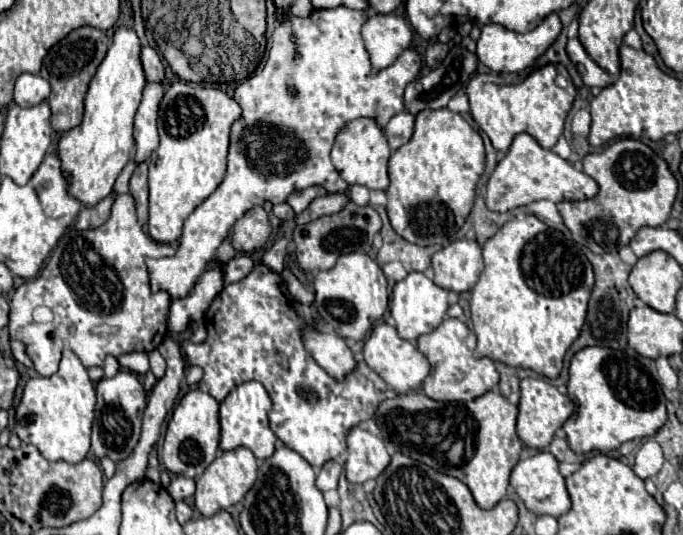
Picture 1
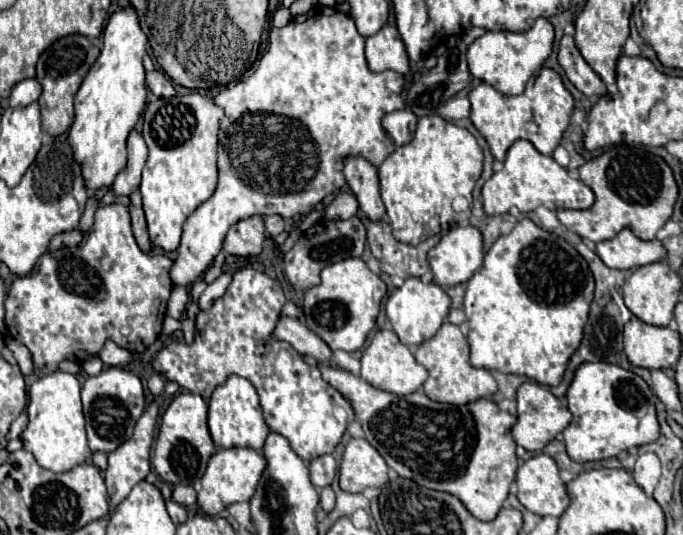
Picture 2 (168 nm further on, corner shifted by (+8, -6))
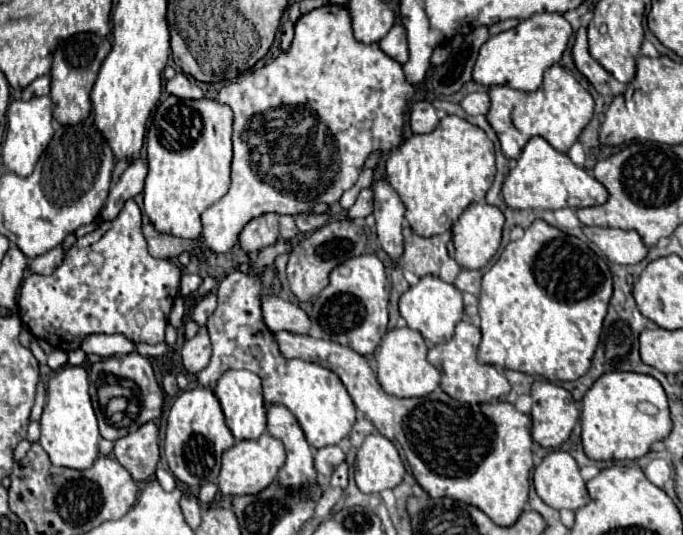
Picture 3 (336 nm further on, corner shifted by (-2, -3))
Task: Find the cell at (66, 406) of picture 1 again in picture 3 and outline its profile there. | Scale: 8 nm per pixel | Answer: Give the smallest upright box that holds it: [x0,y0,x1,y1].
[41,365,99,469]

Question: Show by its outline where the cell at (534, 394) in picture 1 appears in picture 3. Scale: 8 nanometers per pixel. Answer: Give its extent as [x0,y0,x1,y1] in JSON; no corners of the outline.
[531,381,579,447]

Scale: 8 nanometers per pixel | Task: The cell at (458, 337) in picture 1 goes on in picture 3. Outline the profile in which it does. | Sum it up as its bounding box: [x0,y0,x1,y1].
[427,321,511,403]

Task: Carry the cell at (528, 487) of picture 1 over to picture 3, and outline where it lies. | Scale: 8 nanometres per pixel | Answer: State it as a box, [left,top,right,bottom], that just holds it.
[533,451,589,509]

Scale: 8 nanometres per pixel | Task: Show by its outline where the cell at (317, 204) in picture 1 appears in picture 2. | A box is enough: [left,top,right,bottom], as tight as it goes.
[323,190,357,220]

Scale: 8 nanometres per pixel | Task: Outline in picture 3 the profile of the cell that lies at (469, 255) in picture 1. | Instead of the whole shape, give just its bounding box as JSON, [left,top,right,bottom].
[451,201,505,269]

